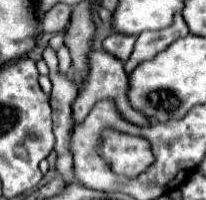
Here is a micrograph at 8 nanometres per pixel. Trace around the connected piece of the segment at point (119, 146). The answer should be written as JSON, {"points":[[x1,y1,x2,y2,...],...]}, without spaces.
{"points":[[105,131,103,143,109,147,107,161,111,163,113,171,121,175,129,175,129,177,139,175,153,161,149,143,143,137,131,137,117,131]]}

